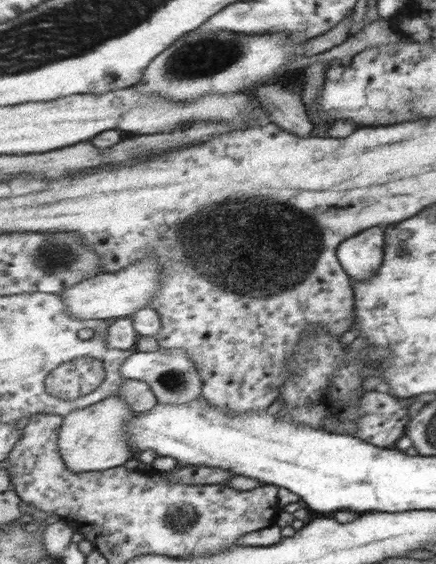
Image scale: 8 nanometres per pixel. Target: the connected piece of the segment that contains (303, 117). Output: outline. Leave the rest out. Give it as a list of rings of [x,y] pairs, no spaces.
[[[265,85],[255,89],[265,109],[271,111],[271,119],[277,125],[285,125],[291,133],[301,133],[301,137],[311,137],[315,123],[309,119],[307,107],[299,93],[287,91],[283,85]]]

